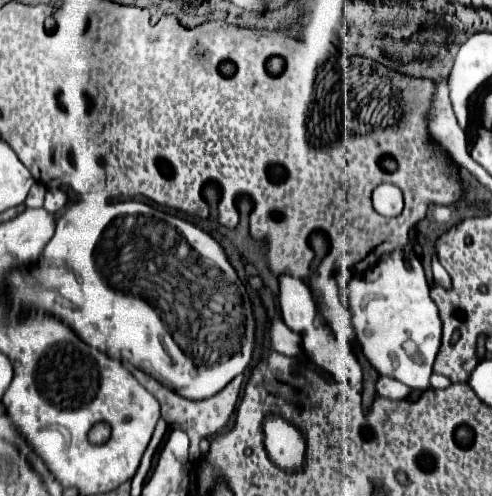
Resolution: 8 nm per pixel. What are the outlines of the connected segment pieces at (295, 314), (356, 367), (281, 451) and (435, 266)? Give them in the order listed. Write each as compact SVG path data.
M282 274L278 276L278 284L280 284L282 318L286 326L298 334L312 328L316 318L316 304L312 300L312 292L306 286L306 282L290 274Z
M322 324L302 334L302 346L310 360L330 372L338 382L352 382L360 388L362 366L352 350L350 336L334 332L332 326Z
M272 416L264 424L264 444L272 462L288 472L296 472L304 464L306 456L306 440L302 432L290 422L282 422L282 418Z
M436 255L432 257L432 272L434 279L438 282L438 284L440 284L445 289L451 288L451 278L443 266L440 264Z

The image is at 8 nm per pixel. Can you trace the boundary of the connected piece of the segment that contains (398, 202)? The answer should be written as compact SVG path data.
M380 184L372 194L372 204L382 216L398 216L404 208L402 190L394 184Z

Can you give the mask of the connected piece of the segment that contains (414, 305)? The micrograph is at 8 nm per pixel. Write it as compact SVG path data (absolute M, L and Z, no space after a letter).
M392 252L384 256L370 276L376 296L348 296L358 344L370 364L386 376L392 376L414 390L430 386L432 364L442 338L442 322L436 304L430 298L418 256L408 252Z

